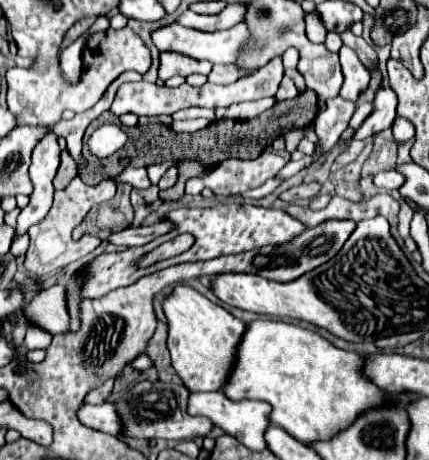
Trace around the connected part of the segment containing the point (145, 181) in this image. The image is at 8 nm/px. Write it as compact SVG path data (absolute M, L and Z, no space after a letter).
M134 167L124 169L124 173L118 175L118 181L126 181L126 183L138 187L138 189L148 189L152 185L150 179L148 179L146 169L134 169Z

